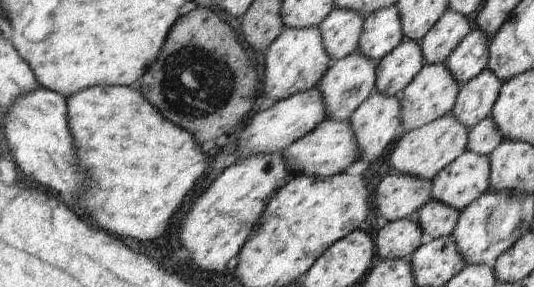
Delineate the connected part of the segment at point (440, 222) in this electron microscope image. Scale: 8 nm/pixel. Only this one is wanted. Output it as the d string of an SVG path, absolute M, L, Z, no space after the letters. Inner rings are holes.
M431 198L413 217L422 232L435 239L451 236L460 213L459 210Z

